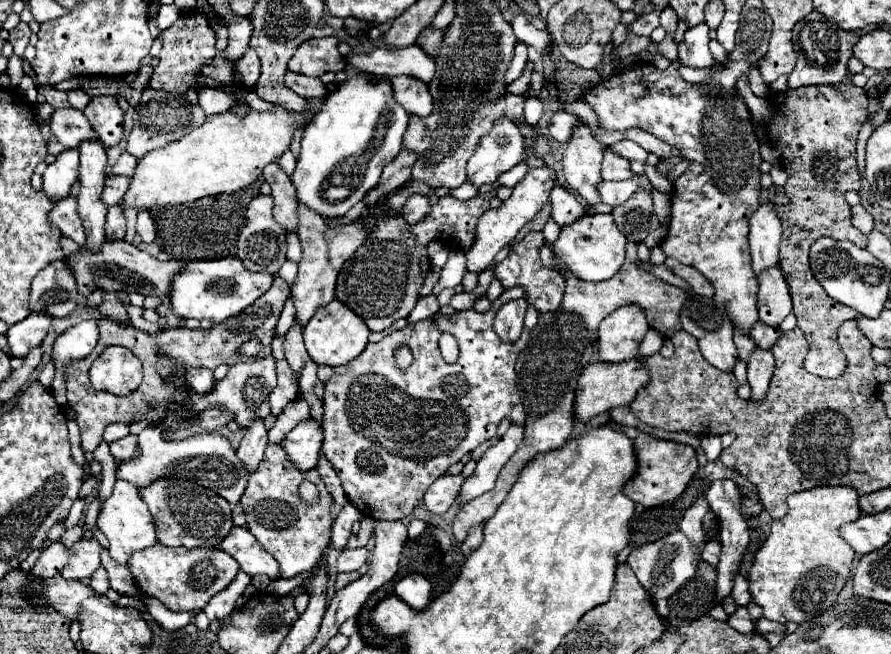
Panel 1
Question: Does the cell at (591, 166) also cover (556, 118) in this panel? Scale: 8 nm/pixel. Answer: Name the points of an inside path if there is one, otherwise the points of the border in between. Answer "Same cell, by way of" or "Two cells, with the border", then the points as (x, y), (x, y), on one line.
Two cells, with the border (563, 146), (566, 144), (568, 140), (570, 140), (571, 133), (575, 130), (576, 122), (578, 122), (579, 119)

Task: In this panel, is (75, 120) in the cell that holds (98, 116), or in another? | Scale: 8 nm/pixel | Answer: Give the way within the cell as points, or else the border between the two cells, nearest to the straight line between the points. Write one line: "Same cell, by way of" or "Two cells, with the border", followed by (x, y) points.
Two cells, with the border (83, 112), (98, 135), (98, 140)

